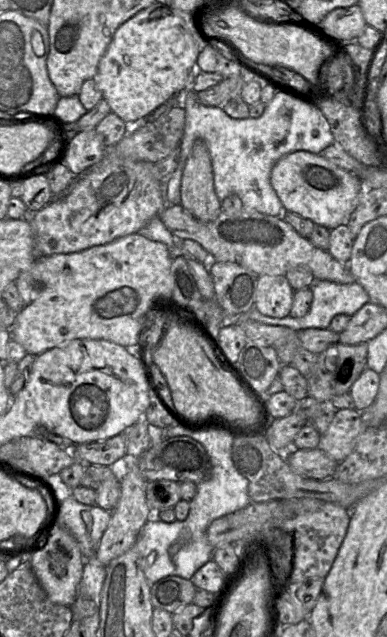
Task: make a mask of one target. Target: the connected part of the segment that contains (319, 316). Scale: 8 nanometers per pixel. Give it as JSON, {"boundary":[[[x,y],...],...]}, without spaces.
{"boundary":[[[315,280],[311,289],[313,292],[313,301],[310,310],[302,318],[294,318],[290,315],[284,318],[273,318],[261,314],[258,309],[252,307],[249,311],[239,314],[236,317],[229,317],[228,321],[239,323],[247,320],[253,320],[269,326],[285,326],[295,331],[308,328],[328,329],[334,316],[339,314],[353,316],[365,304],[371,302],[368,293],[357,282],[352,284],[338,284],[327,280]]]}

